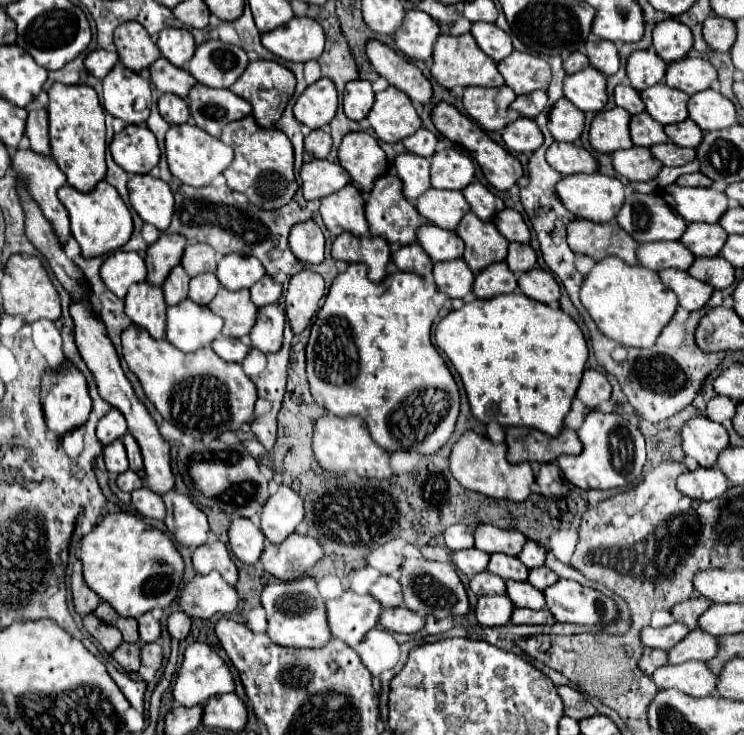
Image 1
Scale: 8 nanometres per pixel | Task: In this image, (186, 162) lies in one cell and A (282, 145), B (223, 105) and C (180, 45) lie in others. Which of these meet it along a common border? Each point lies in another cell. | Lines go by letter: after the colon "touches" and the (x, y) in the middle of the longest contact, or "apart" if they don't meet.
A: touches (231, 149)
B: touches (204, 129)
C: apart

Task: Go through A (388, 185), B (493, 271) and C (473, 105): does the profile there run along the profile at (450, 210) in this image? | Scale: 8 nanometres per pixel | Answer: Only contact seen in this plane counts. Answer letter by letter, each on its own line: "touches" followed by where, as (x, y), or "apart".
A: touches (420, 213)
B: apart
C: apart

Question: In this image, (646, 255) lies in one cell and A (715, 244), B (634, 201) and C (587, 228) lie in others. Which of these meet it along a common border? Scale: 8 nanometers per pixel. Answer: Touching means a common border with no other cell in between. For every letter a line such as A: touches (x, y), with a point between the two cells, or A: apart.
A: touches (687, 248)
B: touches (659, 240)
C: touches (636, 255)

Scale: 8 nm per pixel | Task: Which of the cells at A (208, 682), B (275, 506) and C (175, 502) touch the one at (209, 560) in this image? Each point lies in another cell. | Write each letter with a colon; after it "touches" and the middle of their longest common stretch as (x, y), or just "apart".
A: apart
B: apart
C: touches (204, 543)

